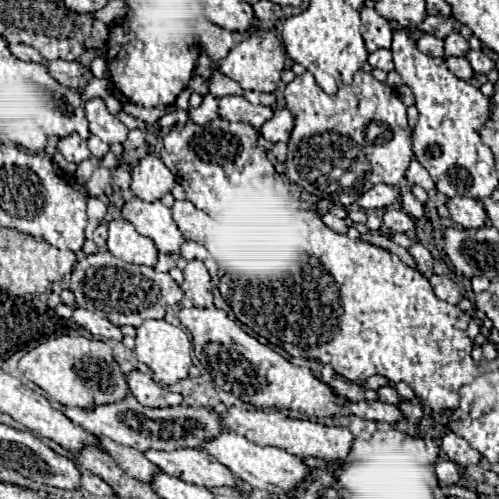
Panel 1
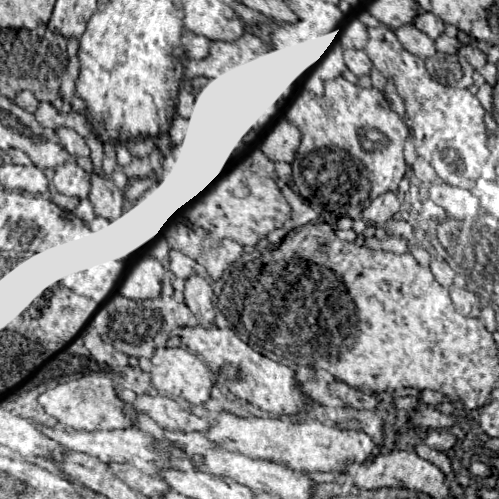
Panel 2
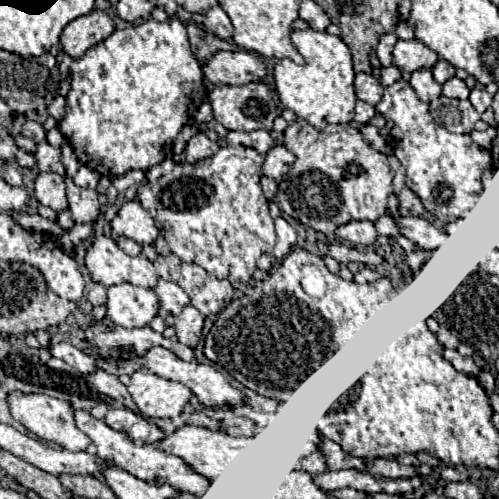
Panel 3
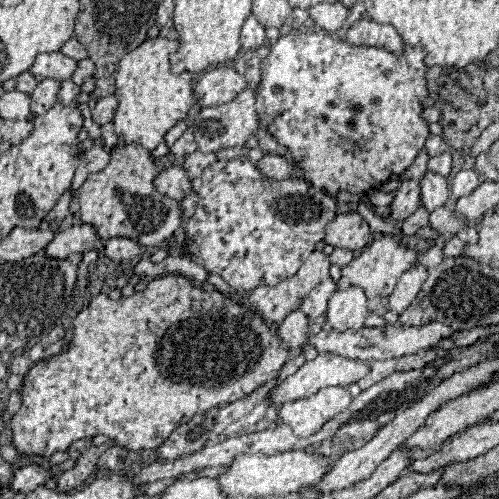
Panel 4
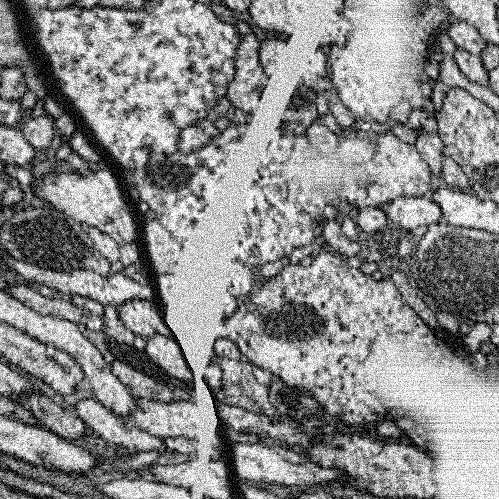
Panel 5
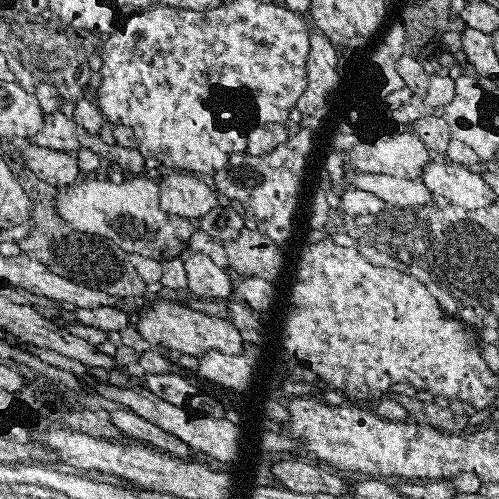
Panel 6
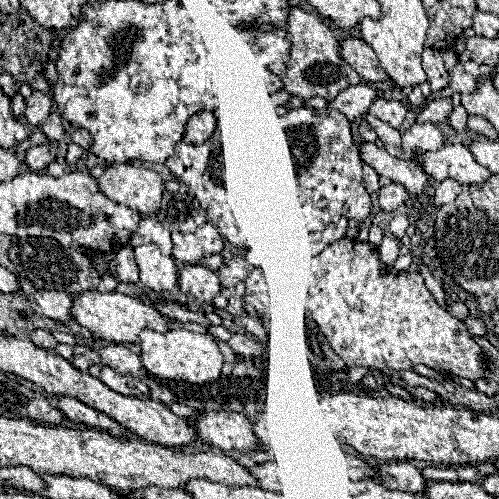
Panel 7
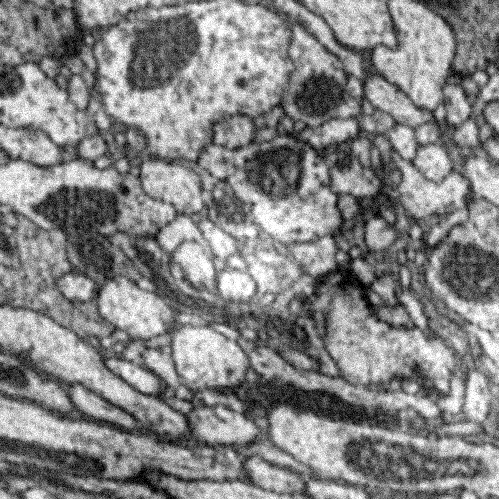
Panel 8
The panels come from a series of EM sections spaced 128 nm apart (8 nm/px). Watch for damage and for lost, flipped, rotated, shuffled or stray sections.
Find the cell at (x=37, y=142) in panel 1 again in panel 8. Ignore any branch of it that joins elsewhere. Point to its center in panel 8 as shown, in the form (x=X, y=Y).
(x=32, y=145)

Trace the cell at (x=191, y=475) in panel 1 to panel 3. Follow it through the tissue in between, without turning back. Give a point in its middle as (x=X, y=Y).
(x=140, y=497)

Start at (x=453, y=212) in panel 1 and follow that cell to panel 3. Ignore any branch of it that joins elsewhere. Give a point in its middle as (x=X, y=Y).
(x=426, y=236)

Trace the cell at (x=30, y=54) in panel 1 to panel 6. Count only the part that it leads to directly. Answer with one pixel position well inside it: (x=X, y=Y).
(x=124, y=135)

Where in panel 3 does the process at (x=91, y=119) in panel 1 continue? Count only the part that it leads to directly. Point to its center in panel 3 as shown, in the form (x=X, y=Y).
(x=48, y=160)

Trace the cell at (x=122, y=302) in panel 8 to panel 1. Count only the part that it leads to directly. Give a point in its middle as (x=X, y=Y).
(x=237, y=363)

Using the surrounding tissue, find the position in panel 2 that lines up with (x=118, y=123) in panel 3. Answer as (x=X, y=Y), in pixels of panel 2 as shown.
(x=120, y=90)

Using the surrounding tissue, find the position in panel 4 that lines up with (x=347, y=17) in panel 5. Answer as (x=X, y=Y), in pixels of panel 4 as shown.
(x=167, y=45)

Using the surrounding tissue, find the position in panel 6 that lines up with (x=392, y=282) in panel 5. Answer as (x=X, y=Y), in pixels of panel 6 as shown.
(x=413, y=266)

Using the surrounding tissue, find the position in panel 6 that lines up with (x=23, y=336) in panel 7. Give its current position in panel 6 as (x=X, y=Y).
(x=58, y=336)

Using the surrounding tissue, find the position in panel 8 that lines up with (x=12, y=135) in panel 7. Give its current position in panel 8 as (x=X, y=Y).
(x=58, y=126)

